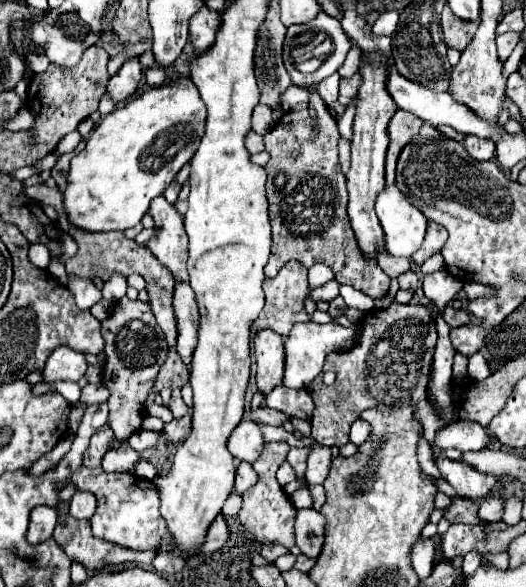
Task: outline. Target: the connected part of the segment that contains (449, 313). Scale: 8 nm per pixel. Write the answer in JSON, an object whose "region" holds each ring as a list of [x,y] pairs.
{"region":[[[451,305],[445,307],[443,311],[443,319],[449,323],[449,327],[461,327],[461,325],[467,325],[469,323],[469,315],[465,311],[457,311],[453,309]]]}

